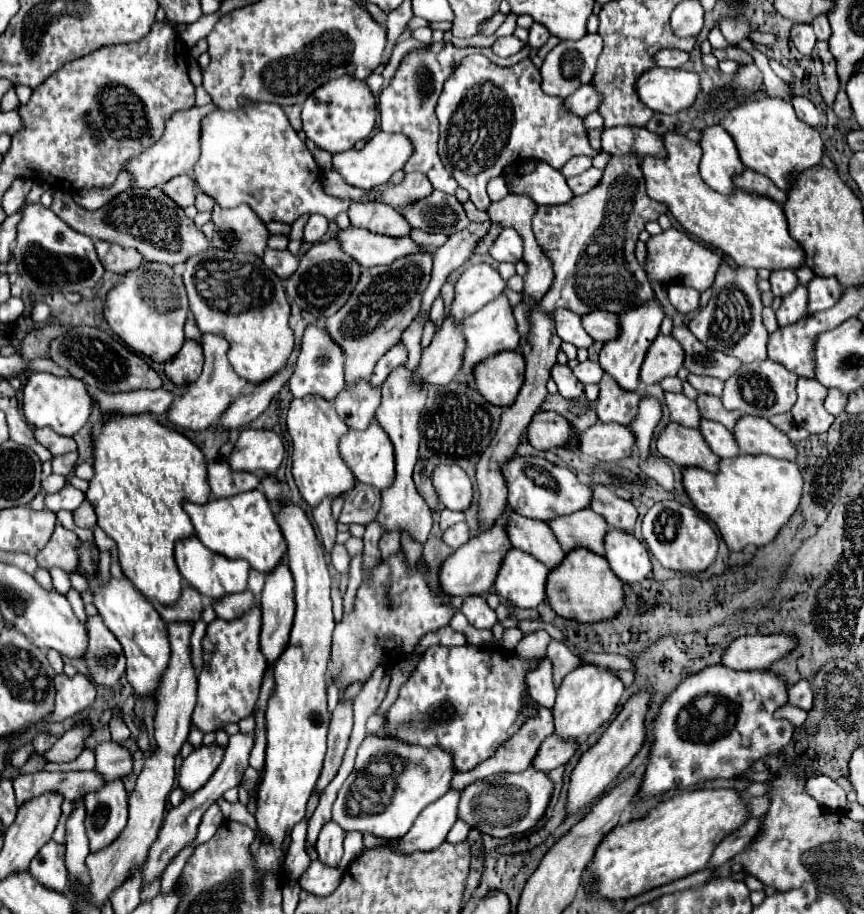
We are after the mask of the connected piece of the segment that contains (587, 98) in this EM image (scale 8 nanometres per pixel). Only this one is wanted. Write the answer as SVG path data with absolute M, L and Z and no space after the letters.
M583 85L579 91L575 91L575 95L569 95L563 101L563 107L567 107L567 111L571 111L573 115L585 117L587 113L593 113L599 107L599 93L595 91L593 85Z

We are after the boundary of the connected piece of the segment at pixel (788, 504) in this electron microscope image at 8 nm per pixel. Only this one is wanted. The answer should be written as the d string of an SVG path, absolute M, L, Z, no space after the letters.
M737 455L733 459L721 459L719 465L719 473L701 471L697 467L683 469L687 495L707 519L715 521L729 551L739 553L749 545L757 549L765 547L799 507L803 475L797 463L767 455Z

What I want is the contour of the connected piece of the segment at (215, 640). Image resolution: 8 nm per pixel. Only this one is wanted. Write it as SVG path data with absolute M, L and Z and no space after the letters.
M259 603L239 619L223 621L215 619L209 623L203 637L203 671L197 675L197 705L193 711L193 727L209 733L219 723L239 723L249 717L255 709L263 673L267 671L267 659L259 649L261 633L261 609Z

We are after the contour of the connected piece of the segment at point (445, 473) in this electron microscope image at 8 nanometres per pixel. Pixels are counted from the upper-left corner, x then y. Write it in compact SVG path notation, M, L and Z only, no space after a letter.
M437 465L433 483L441 503L451 511L465 511L473 501L473 485L467 473L455 465Z

